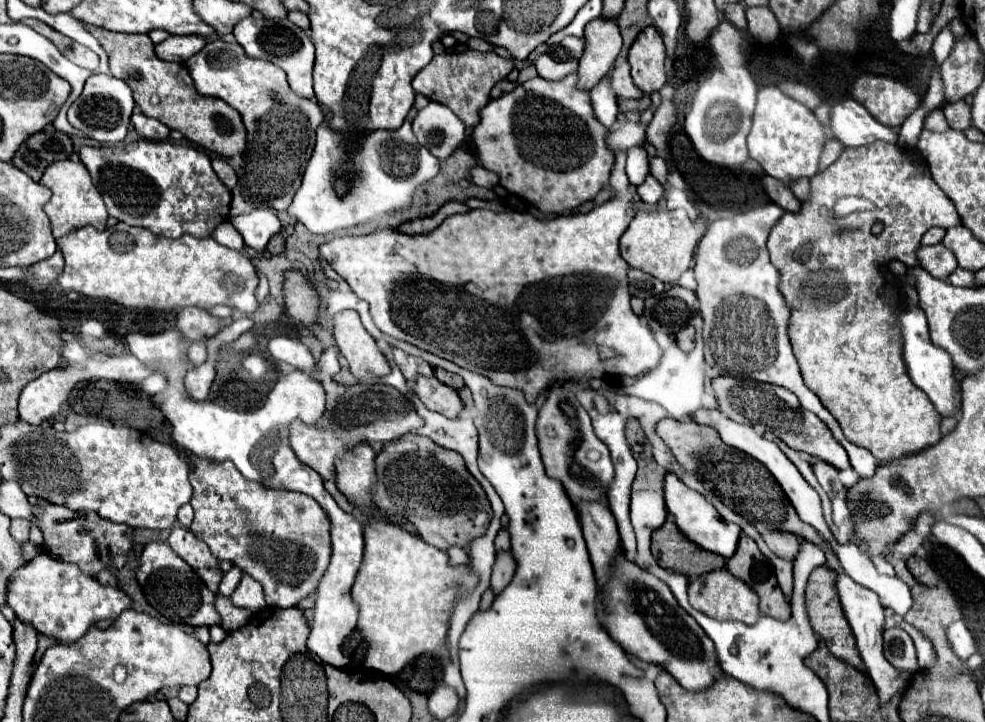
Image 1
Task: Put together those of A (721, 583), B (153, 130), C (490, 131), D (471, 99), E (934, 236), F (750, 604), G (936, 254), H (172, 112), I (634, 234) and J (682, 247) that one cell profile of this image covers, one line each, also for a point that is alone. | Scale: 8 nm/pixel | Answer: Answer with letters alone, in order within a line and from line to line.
A F
B
C
D
E
G
H
I J

